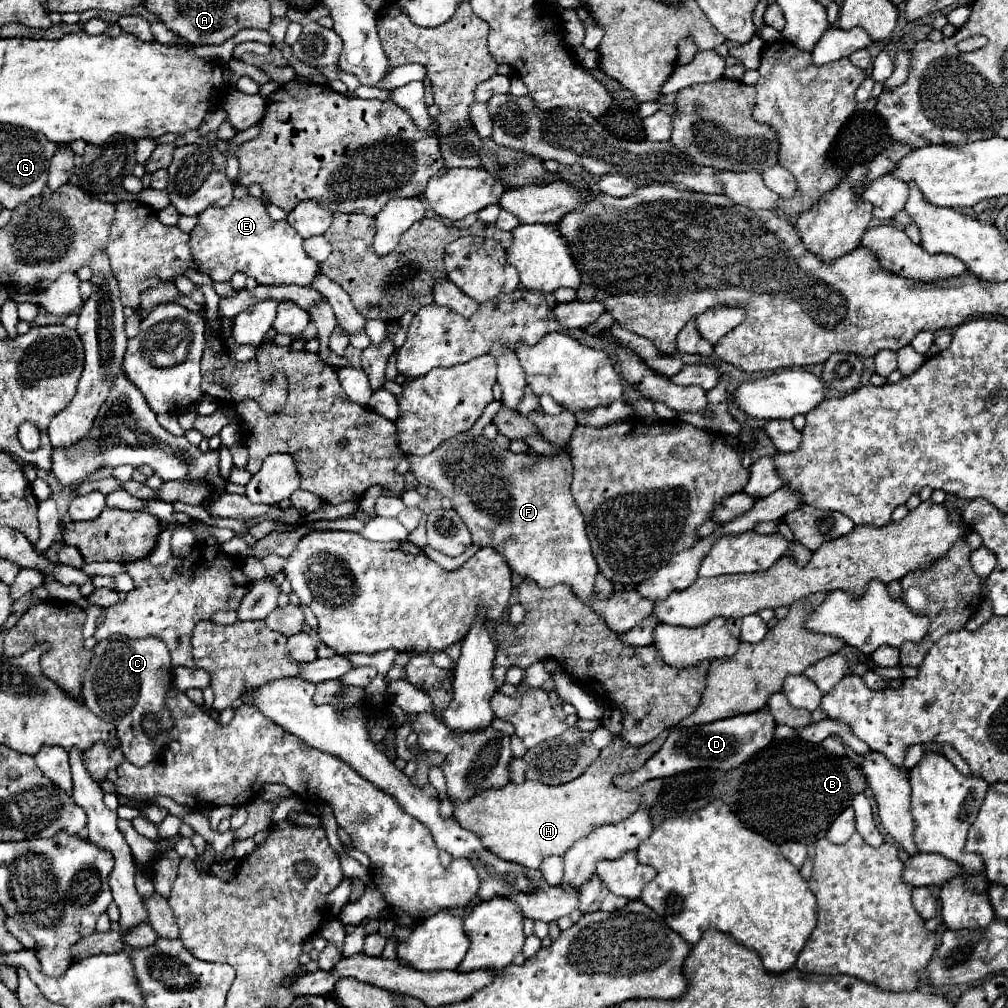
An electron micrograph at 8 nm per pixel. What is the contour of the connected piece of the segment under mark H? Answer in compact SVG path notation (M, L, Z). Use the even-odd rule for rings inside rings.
M663 731L663 735L657 735L643 747L629 747L621 739L611 741L609 747L601 749L599 759L579 779L573 779L567 785L549 787L539 781L527 779L521 785L507 783L505 787L485 789L481 793L475 793L467 801L453 797L447 799L453 805L453 817L457 819L457 823L463 829L475 833L487 851L491 851L499 859L537 869L543 857L563 855L571 847L571 843L575 843L575 839L581 839L595 827L619 823L633 815L639 805L653 805L663 781L647 781L633 791L621 791L613 785L613 775L641 767L655 751L659 751L665 737L667 731Z

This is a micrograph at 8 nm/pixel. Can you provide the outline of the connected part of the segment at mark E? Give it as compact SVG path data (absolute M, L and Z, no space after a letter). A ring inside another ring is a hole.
M243 197L243 199L233 199L227 207L211 207L199 213L199 223L191 231L189 237L189 247L191 247L191 259L193 265L199 273L205 273L211 277L215 283L229 281L233 273L241 271L247 277L253 277L257 283L263 285L311 285L313 277L319 273L319 263L313 261L311 257L305 255L303 251L303 239L297 235L297 231L287 223L287 221L273 221L267 215L267 207L263 205L261 199L257 197Z

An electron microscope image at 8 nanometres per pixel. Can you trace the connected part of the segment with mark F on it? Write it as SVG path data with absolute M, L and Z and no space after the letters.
M463 431L443 441L435 451L423 457L405 455L405 459L409 461L409 471L417 477L421 485L437 491L441 497L451 499L451 503L455 505L453 509L461 515L463 523L469 527L473 543L477 547L503 549L499 551L501 557L505 559L509 569L517 573L521 579L533 579L541 589L549 589L559 583L569 585L573 593L581 601L585 601L615 633L627 633L653 612L653 603L649 599L645 601L641 595L633 591L613 593L607 599L595 597L593 587L599 571L597 571L597 561L589 547L583 515L569 491L569 485L573 481L573 467L567 453L565 455L559 453L555 457L543 457L543 455L531 455L531 453L517 455L509 449L499 447L497 441L491 441L485 435Z

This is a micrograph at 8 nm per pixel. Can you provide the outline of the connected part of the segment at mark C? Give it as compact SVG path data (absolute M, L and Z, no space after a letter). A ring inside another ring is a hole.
M111 635L97 641L93 651L95 657L83 677L85 705L97 717L115 725L125 759L135 765L145 765L153 759L153 747L141 727L141 717L145 713L153 713L161 719L169 717L165 709L165 693L171 685L169 651L159 637L129 639L121 635Z

